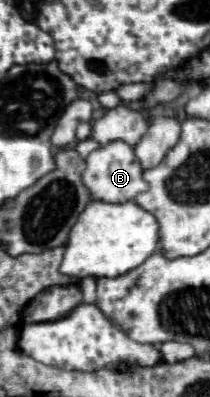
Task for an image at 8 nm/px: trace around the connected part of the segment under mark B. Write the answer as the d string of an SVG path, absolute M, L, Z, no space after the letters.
M116 140L90 152L90 156L86 158L84 186L88 186L94 200L100 198L102 202L128 202L136 198L136 194L148 190L148 182L142 178L142 172L144 170L134 154L134 148L122 140Z

